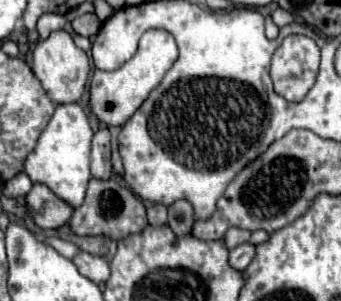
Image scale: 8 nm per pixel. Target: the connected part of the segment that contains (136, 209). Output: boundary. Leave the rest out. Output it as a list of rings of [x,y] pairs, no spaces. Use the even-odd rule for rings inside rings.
[[[90,180],[86,190],[86,200],[80,208],[74,210],[70,218],[70,228],[78,236],[106,236],[112,240],[122,240],[128,234],[140,232],[148,226],[146,208],[136,194],[118,180]]]

